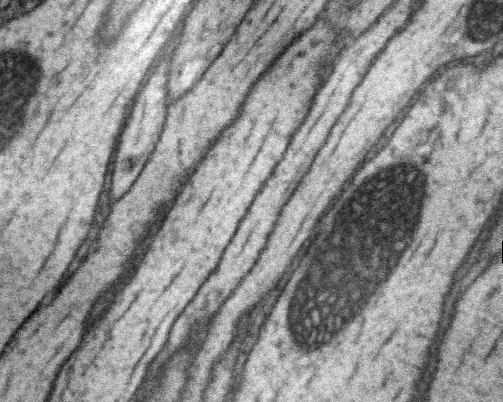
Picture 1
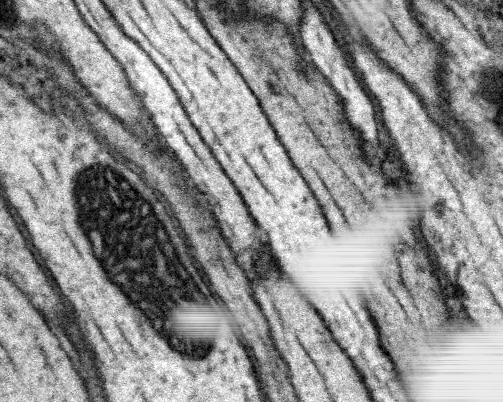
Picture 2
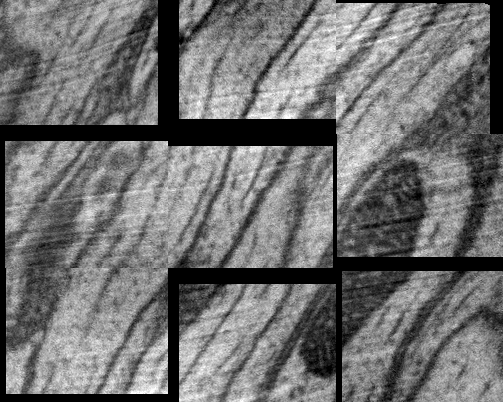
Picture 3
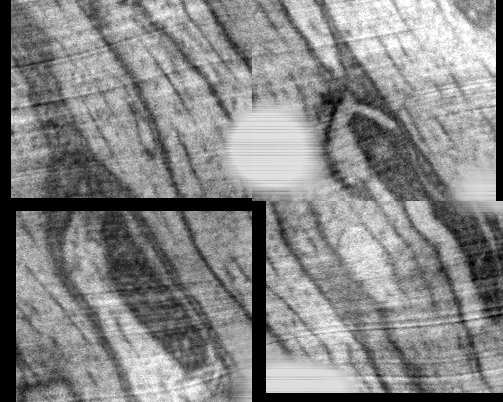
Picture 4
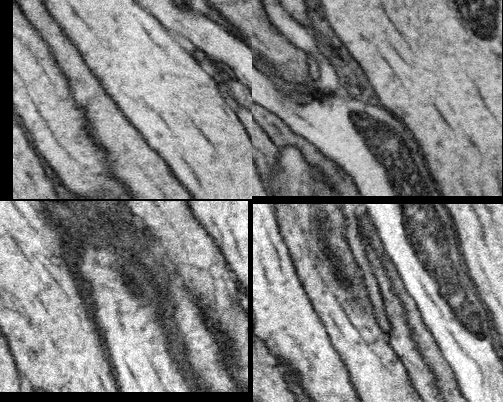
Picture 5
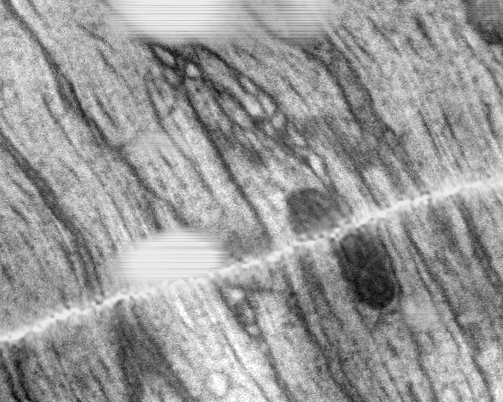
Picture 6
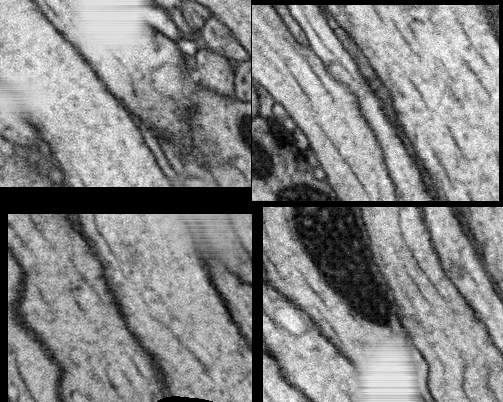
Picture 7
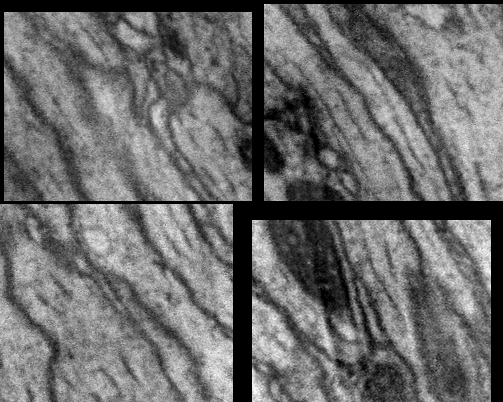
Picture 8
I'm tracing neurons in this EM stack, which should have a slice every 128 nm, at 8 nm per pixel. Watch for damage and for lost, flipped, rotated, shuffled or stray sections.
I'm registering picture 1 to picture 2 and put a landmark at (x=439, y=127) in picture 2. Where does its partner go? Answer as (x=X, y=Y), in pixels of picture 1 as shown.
(x=63, y=127)

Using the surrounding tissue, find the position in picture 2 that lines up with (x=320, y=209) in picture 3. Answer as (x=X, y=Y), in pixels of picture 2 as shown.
(x=176, y=195)

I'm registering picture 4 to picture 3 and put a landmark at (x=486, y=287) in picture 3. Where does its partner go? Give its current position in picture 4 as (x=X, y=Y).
(x=31, y=290)

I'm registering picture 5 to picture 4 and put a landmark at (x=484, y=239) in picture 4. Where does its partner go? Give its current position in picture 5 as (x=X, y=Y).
(x=450, y=255)

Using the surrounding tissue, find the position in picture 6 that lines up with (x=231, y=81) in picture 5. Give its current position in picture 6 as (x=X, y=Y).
(x=201, y=87)

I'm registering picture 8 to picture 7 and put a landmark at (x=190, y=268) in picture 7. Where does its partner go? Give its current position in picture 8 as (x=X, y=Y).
(x=164, y=257)

